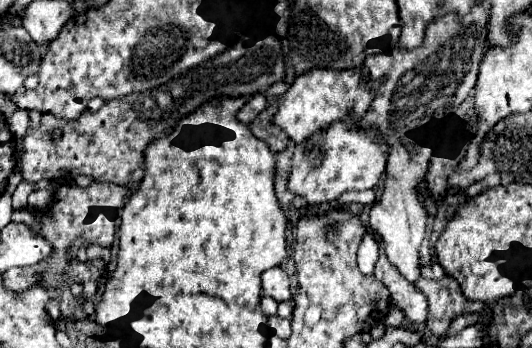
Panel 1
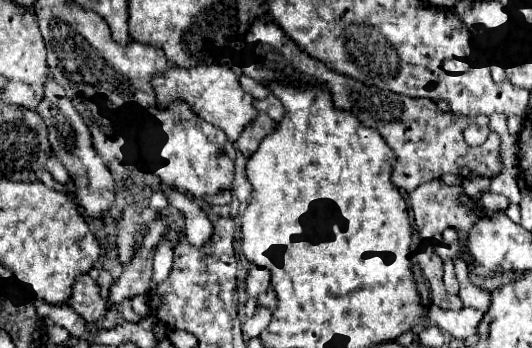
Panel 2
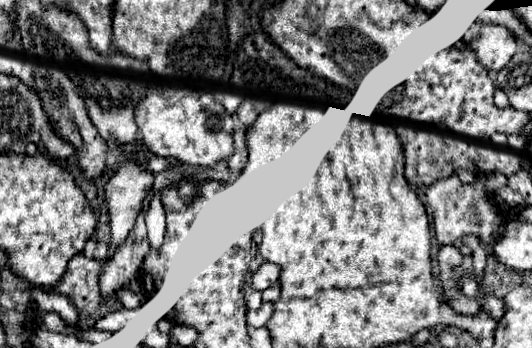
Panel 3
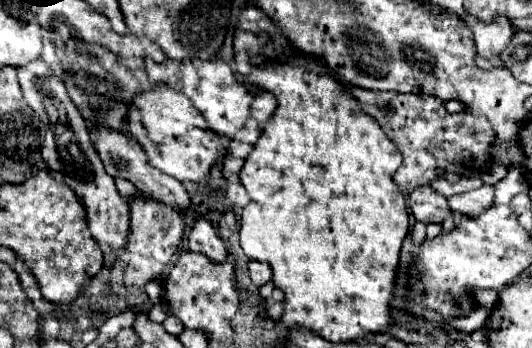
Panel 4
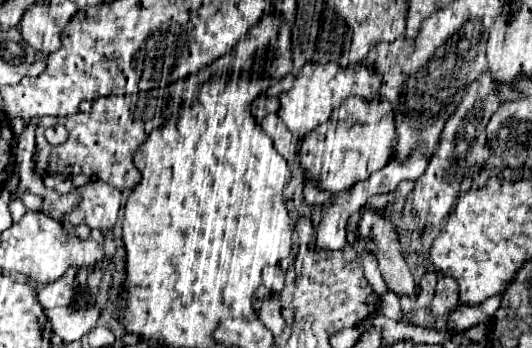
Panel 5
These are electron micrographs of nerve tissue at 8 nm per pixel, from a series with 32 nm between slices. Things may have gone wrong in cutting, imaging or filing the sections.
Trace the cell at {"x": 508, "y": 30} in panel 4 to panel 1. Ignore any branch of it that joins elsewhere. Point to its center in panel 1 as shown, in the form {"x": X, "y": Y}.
{"x": 42, "y": 20}

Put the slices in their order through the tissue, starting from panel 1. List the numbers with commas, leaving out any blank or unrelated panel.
1, 3, 2, 5, 4

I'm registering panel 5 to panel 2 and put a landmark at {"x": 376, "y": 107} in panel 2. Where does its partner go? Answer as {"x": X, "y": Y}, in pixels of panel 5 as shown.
{"x": 155, "y": 107}

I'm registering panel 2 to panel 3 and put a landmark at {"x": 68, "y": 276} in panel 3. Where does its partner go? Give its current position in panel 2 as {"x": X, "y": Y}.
{"x": 74, "y": 294}

